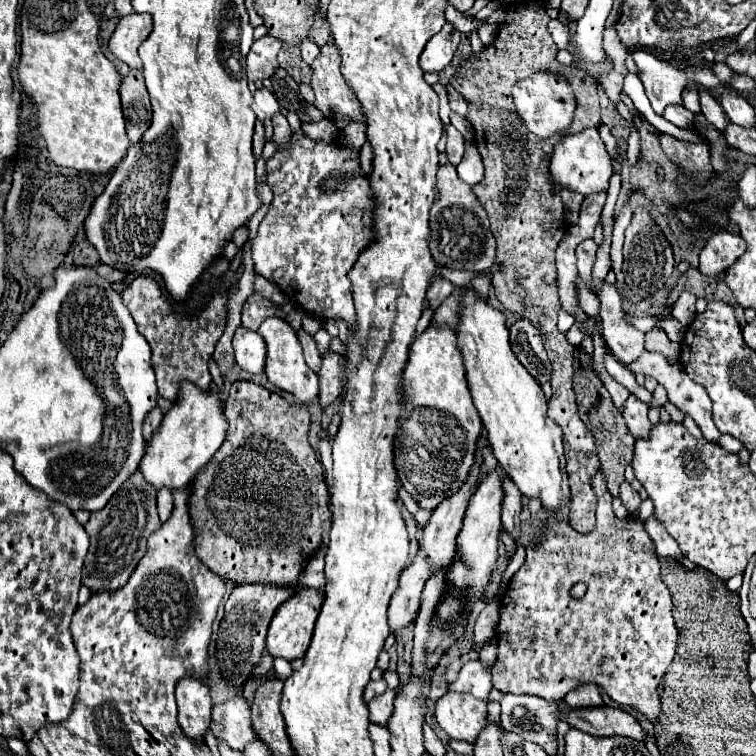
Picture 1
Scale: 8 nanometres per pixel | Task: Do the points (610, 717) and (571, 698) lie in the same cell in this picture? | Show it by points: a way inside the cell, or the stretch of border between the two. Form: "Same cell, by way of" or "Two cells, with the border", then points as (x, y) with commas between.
Two cells, with the border (570, 709), (591, 708), (603, 705)

